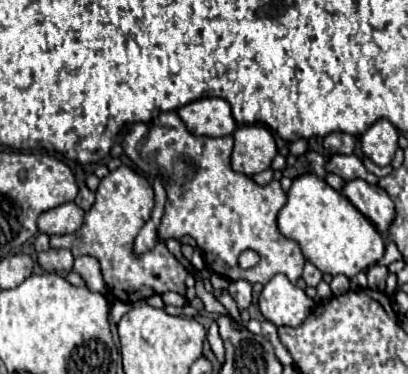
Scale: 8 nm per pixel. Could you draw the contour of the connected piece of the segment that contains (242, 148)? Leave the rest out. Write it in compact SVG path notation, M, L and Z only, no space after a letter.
M239 126L235 132L235 148L231 156L231 166L235 172L247 176L259 174L271 168L277 156L275 138L265 126Z

